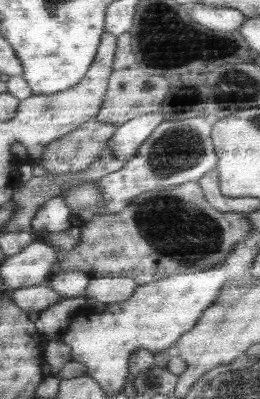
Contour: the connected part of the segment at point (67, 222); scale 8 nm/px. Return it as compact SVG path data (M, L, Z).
M64 197L48 200L42 210L35 216L33 227L36 232L53 232L54 234L70 231L73 224L74 211L66 203Z

